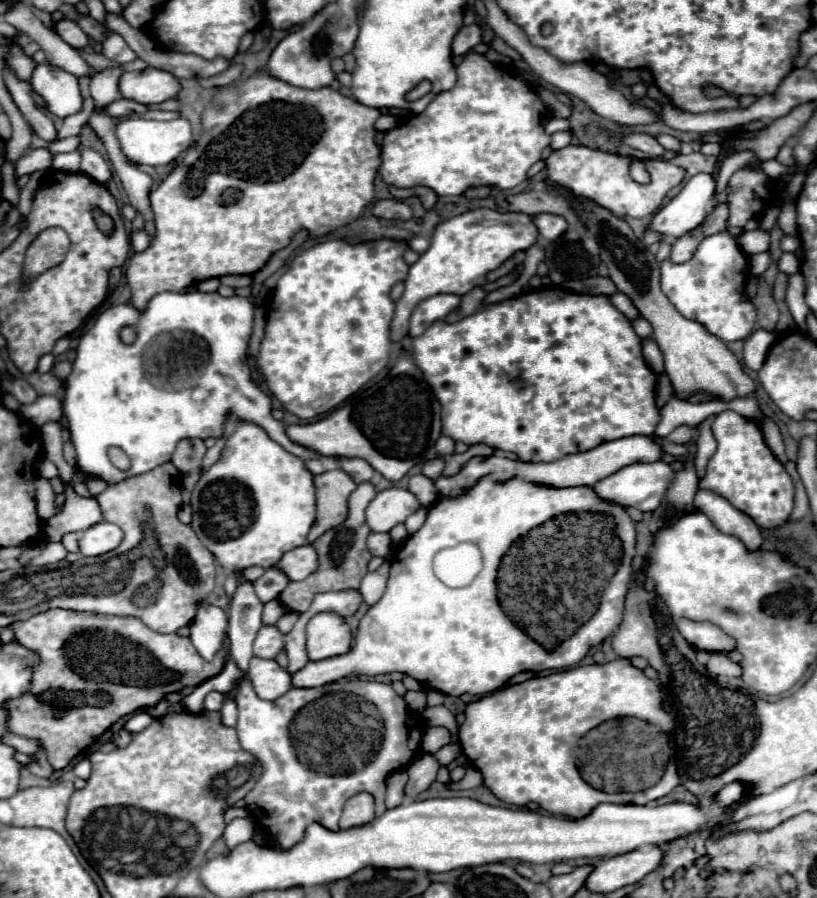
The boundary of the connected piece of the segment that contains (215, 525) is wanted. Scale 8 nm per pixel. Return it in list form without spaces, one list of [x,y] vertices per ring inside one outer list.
[[[237,421],[233,433],[227,437],[219,461],[203,471],[197,481],[191,493],[191,507],[191,529],[225,571],[243,571],[251,565],[269,569],[281,559],[283,553],[307,543],[307,533],[315,521],[313,473],[299,457],[283,451],[283,447],[279,447],[279,443],[275,443],[263,427],[251,421]]]

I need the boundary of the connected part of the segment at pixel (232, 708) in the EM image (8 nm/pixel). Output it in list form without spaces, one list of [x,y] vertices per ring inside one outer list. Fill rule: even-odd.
[[[225,697],[225,701],[223,701],[223,705],[221,707],[221,717],[222,723],[228,727],[235,727],[238,720],[238,710],[237,705],[235,705],[235,701],[233,699],[229,699],[229,697]]]

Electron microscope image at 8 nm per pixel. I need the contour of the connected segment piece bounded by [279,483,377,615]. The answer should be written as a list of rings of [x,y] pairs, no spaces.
[[[361,483],[357,485],[357,489],[351,493],[349,497],[349,515],[345,519],[343,525],[323,533],[315,543],[315,551],[319,557],[319,567],[303,581],[299,583],[289,583],[281,595],[279,595],[279,603],[285,605],[291,613],[305,613],[311,605],[311,599],[317,593],[325,593],[325,591],[359,591],[361,579],[367,575],[367,563],[371,559],[371,553],[367,549],[367,537],[371,533],[371,529],[365,523],[365,509],[369,505],[369,501],[377,495],[375,487],[371,483]]]

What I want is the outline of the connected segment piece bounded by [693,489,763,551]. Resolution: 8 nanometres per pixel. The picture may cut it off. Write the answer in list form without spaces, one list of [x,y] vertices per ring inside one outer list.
[[[699,489],[695,499],[693,499],[693,503],[695,503],[695,509],[705,513],[719,531],[743,539],[743,543],[751,551],[761,547],[763,537],[761,537],[761,529],[757,527],[757,523],[747,513],[739,511],[737,507],[733,507],[719,493],[713,493],[713,491],[707,491],[707,489]]]

